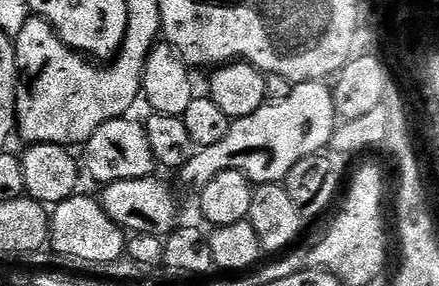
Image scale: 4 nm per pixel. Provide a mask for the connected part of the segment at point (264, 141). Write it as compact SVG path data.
M311 82L308 84L294 85L291 96L287 100L278 102L269 102L259 108L257 112L252 112L249 116L234 118L229 123L229 131L219 144L211 144L198 149L196 154L187 160L187 164L181 167L179 177L185 186L194 186L194 191L199 192L219 172L243 172L249 177L250 182L254 184L264 184L266 182L284 183L287 172L303 160L303 156L322 153L332 143L333 133L337 131L339 125L339 115L335 108L332 89L325 82Z

